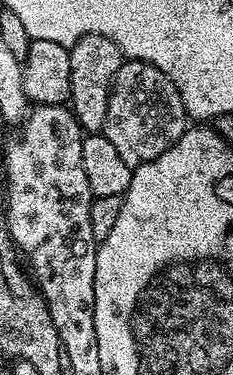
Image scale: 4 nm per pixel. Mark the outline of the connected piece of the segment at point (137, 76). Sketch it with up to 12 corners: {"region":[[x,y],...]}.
{"region":[[126,59],[104,133],[131,169],[188,129],[176,85]]}

